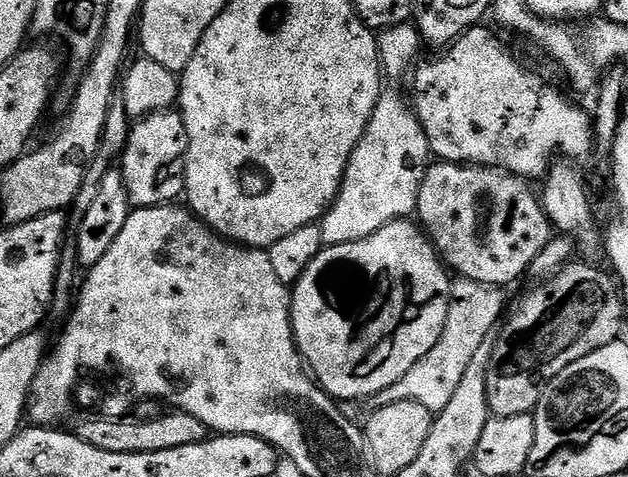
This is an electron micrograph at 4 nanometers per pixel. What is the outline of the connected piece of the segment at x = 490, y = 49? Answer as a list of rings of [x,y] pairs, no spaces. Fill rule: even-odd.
[[[484,25],[470,28],[441,55],[444,55],[441,59],[425,58],[410,75],[410,106],[426,133],[429,152],[437,160],[501,167],[521,179],[536,181],[548,174],[548,169],[557,156],[580,161],[583,155],[593,154],[591,114],[587,110],[583,111],[578,104],[571,103],[558,88],[551,87],[542,76],[527,71],[512,56],[511,49],[494,32],[487,31]]]

